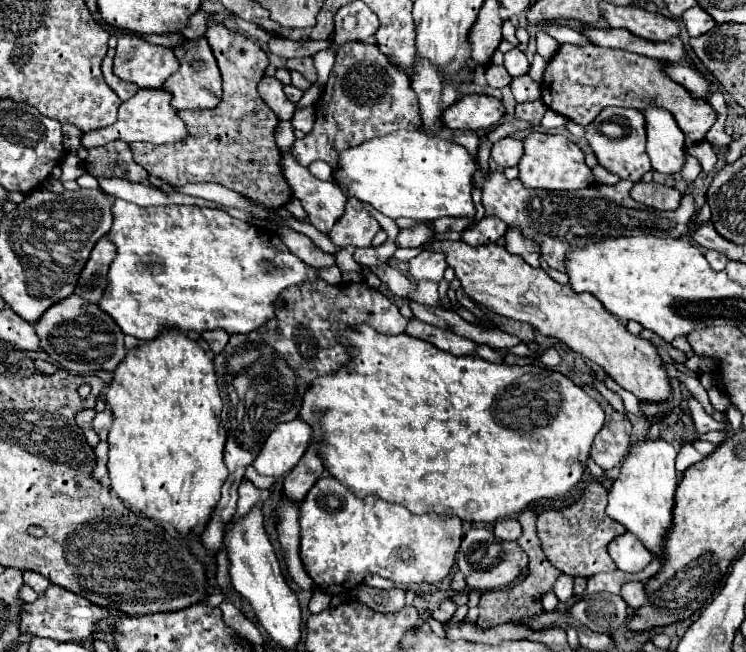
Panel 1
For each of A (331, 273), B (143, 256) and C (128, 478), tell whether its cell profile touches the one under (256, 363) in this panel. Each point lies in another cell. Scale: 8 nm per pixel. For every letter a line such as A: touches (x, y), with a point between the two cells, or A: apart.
A: touches (329, 282)
B: touches (257, 327)
C: touches (224, 442)

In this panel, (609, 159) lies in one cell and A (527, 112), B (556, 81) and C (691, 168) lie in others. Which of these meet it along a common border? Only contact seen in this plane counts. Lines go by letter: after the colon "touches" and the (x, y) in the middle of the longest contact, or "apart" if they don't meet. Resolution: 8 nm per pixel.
A: apart
B: touches (615, 106)
C: apart

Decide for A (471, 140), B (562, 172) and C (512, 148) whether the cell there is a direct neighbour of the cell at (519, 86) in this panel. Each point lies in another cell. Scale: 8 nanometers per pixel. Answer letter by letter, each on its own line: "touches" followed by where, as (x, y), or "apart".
A: apart
B: apart
C: apart

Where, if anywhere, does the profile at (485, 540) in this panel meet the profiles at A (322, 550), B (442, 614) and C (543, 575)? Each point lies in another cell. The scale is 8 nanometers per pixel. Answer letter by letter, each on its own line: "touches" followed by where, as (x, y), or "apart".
A: touches (458, 549)
B: apart
C: touches (528, 560)

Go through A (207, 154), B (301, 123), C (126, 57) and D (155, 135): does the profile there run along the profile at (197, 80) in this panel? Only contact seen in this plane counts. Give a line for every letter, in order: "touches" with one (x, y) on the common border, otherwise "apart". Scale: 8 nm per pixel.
A: touches (213, 56)
B: apart
C: touches (175, 71)
D: touches (171, 98)

